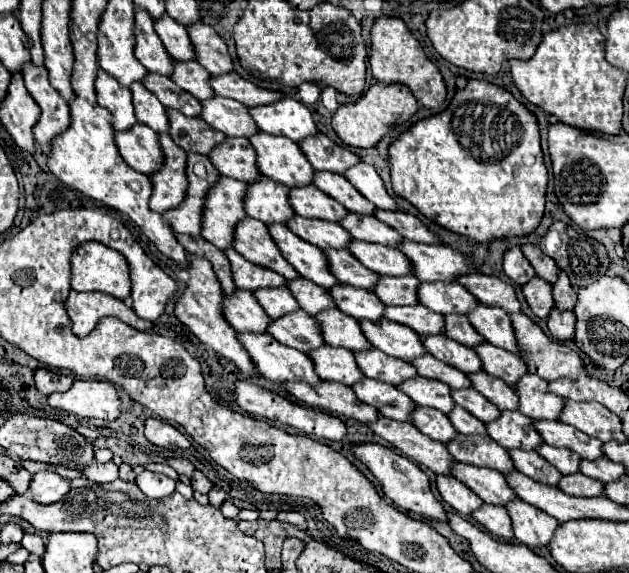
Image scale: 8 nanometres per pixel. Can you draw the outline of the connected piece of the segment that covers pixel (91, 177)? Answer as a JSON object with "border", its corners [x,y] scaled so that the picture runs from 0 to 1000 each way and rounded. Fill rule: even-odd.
{"border":[[[118,173],[111,180],[111,201],[114,201],[111,225],[95,232],[83,246],[83,264],[79,264],[79,277],[76,277],[79,298],[95,316],[111,323],[114,330],[124,330],[137,344],[162,351],[172,361],[181,361],[184,368],[203,375],[223,396],[223,403],[251,431],[254,442],[261,442],[264,449],[270,449],[273,455],[280,455],[289,466],[302,466],[299,442],[283,424],[280,407],[273,403],[273,396],[267,396],[267,386],[261,386],[258,375],[245,372],[235,361],[235,351],[242,344],[238,309],[229,305],[229,302],[213,298],[191,274],[184,246],[181,246],[184,229],[178,225],[172,190],[149,190],[137,176]]]}

